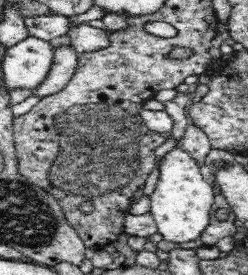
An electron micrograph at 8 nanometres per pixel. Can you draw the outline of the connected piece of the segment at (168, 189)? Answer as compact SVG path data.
M173 148L159 162L159 180L151 194L151 215L155 218L157 232L163 239L179 244L201 236L210 223L211 208L217 196L217 188L209 184L201 174L200 164L189 152Z

